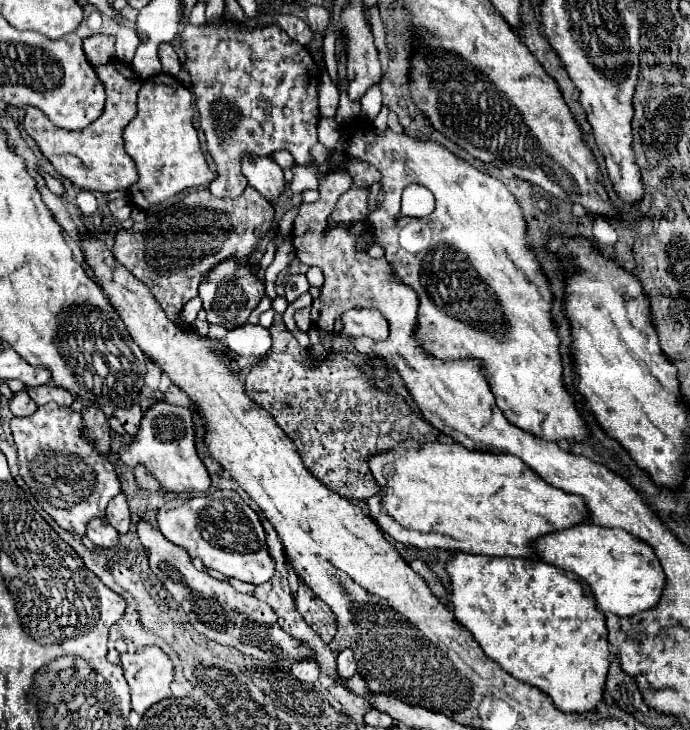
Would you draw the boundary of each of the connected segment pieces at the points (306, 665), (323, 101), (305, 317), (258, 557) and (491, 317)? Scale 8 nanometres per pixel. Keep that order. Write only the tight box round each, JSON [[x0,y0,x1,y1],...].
[[292,660,320,682],[318,72,338,118],[294,308,310,332],[158,490,274,584],[348,124,590,442]]

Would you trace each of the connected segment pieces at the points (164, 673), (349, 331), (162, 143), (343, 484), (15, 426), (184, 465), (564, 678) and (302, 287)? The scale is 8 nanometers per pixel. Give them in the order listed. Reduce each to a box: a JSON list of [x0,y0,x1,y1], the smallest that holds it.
[[122,646,174,714],[338,309,390,340],[124,74,216,210],[246,314,436,500],[10,404,120,536],[118,402,210,492],[446,554,610,712],[286,274,308,304]]

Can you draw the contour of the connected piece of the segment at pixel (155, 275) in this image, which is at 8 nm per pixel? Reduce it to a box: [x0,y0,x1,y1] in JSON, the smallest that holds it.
[112,186,274,320]

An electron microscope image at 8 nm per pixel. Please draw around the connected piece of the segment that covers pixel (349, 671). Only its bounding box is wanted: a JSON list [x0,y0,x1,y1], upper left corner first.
[338,650,356,678]

